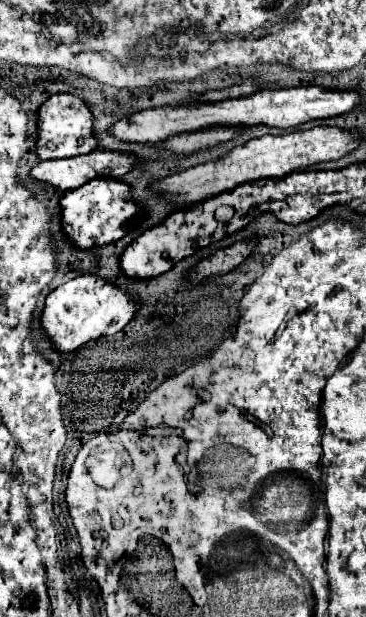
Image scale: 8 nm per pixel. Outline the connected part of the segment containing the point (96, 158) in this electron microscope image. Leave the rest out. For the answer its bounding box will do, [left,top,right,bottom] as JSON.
[29,150,135,192]

